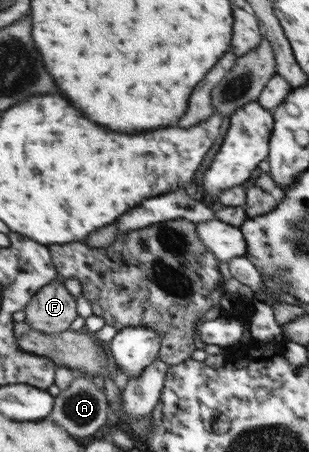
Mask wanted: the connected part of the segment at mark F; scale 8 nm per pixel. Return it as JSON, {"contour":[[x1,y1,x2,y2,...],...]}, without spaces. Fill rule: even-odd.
{"contour":[[54,280,34,294,25,310,25,321,46,333,72,330,72,324,79,316,75,299,64,283]]}

